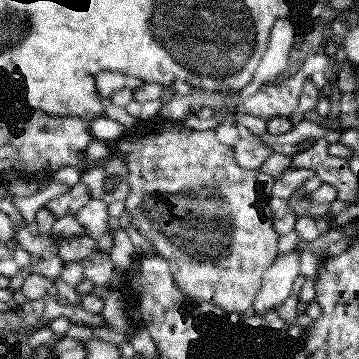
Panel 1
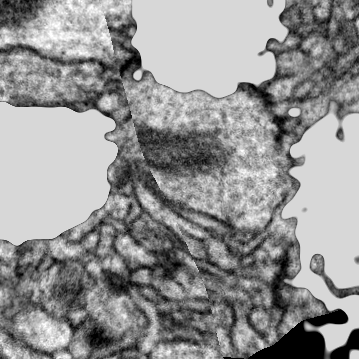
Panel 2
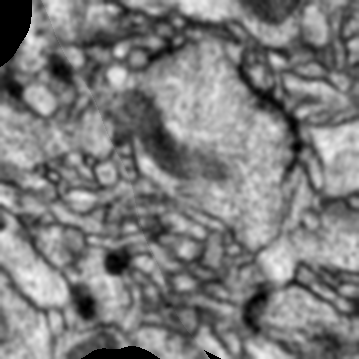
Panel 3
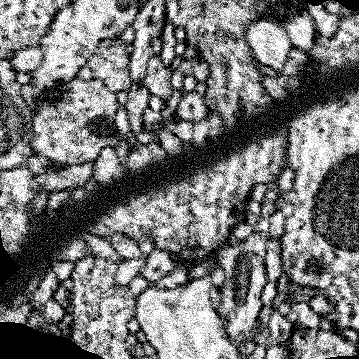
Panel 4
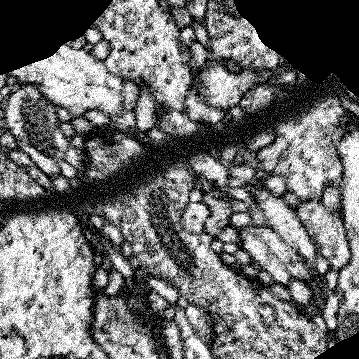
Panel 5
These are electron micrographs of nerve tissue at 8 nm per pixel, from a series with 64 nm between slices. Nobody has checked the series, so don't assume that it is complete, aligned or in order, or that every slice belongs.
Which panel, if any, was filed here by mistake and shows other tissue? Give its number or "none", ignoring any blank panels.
none

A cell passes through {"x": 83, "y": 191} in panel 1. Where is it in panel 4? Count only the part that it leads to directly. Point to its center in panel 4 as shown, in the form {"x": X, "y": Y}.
{"x": 193, "y": 108}

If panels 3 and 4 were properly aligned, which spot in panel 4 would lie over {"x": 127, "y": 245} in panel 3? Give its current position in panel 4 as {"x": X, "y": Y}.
{"x": 122, "y": 134}

